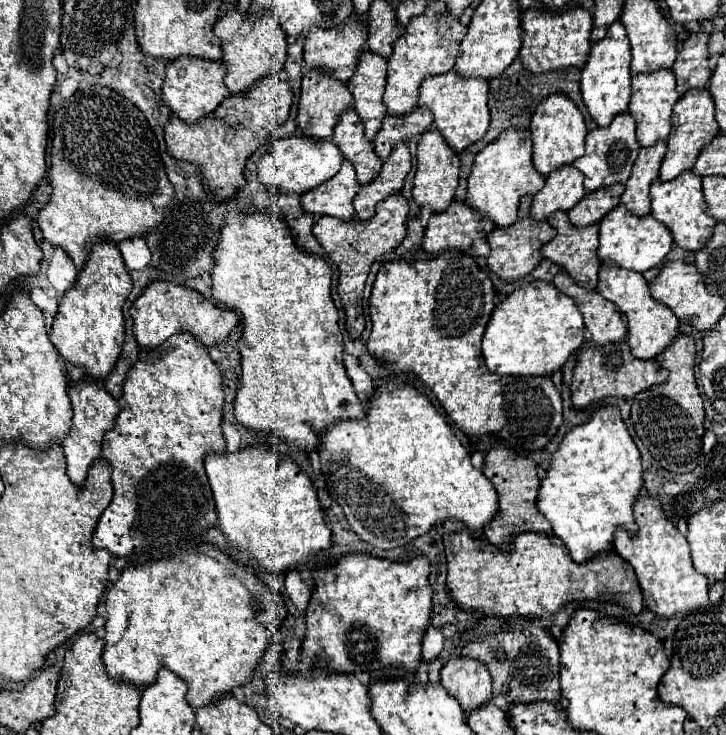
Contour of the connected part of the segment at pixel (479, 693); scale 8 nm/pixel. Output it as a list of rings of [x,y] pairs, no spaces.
[[[448,660],[440,670],[440,684],[448,690],[450,696],[460,702],[466,714],[470,714],[470,710],[478,710],[492,700],[490,674],[486,666],[478,660]]]

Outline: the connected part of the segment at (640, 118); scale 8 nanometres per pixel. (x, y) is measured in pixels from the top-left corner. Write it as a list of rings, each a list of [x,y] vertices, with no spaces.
[[[672,70],[636,74],[632,78],[632,98],[630,98],[628,112],[636,120],[636,138],[642,148],[654,146],[654,142],[668,138],[670,128],[672,128],[670,114],[672,114],[672,106],[676,104],[678,98],[680,98],[680,94],[676,92],[676,80],[674,80]]]

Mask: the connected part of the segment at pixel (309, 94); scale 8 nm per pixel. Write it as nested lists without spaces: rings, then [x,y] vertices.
[[[310,70],[302,76],[302,92],[300,92],[300,104],[298,104],[298,116],[296,116],[298,130],[304,136],[330,138],[334,126],[338,124],[340,114],[346,112],[350,106],[352,106],[352,94],[344,82],[328,78],[318,70]]]

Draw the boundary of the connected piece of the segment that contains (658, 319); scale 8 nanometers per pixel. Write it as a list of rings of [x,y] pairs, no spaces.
[[[604,264],[600,268],[598,288],[596,288],[606,300],[614,302],[622,314],[628,318],[628,346],[634,358],[638,360],[654,360],[660,352],[664,352],[678,336],[678,318],[662,304],[654,302],[648,292],[648,282],[642,274],[636,274],[632,270],[618,270],[618,266]]]

